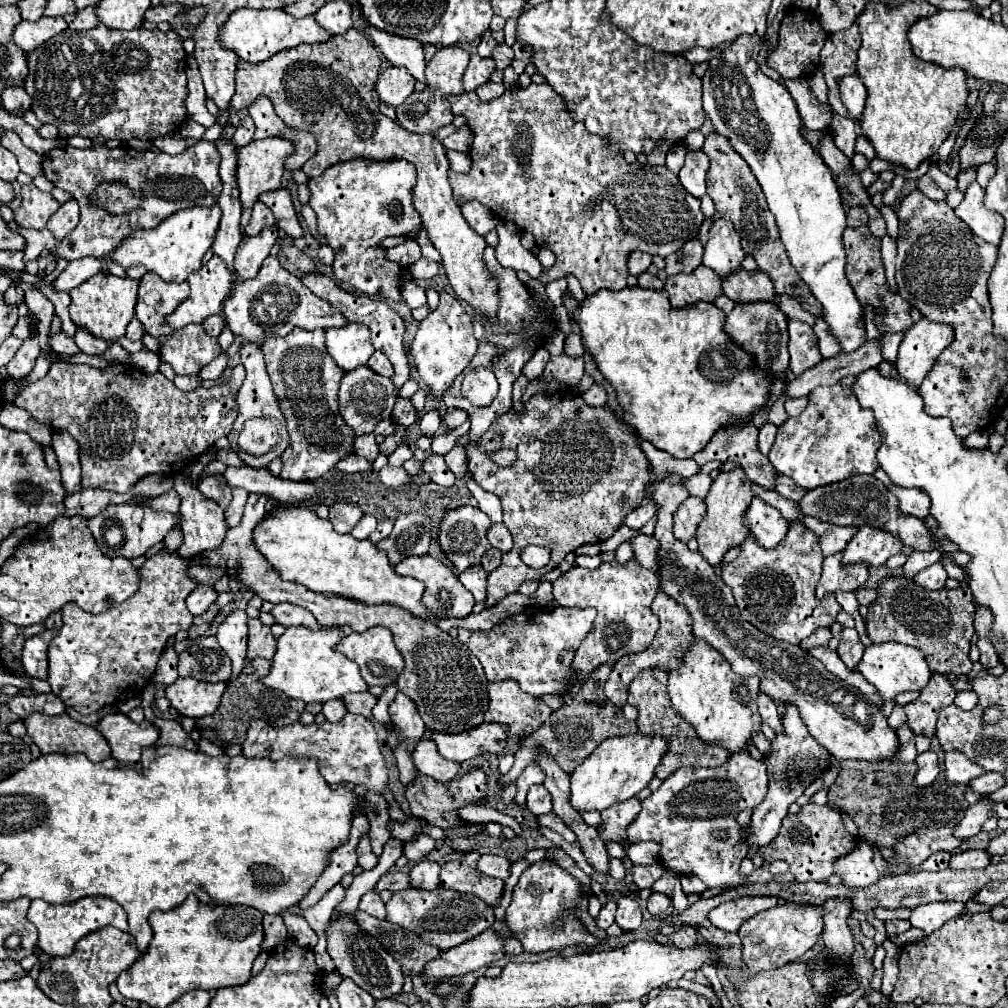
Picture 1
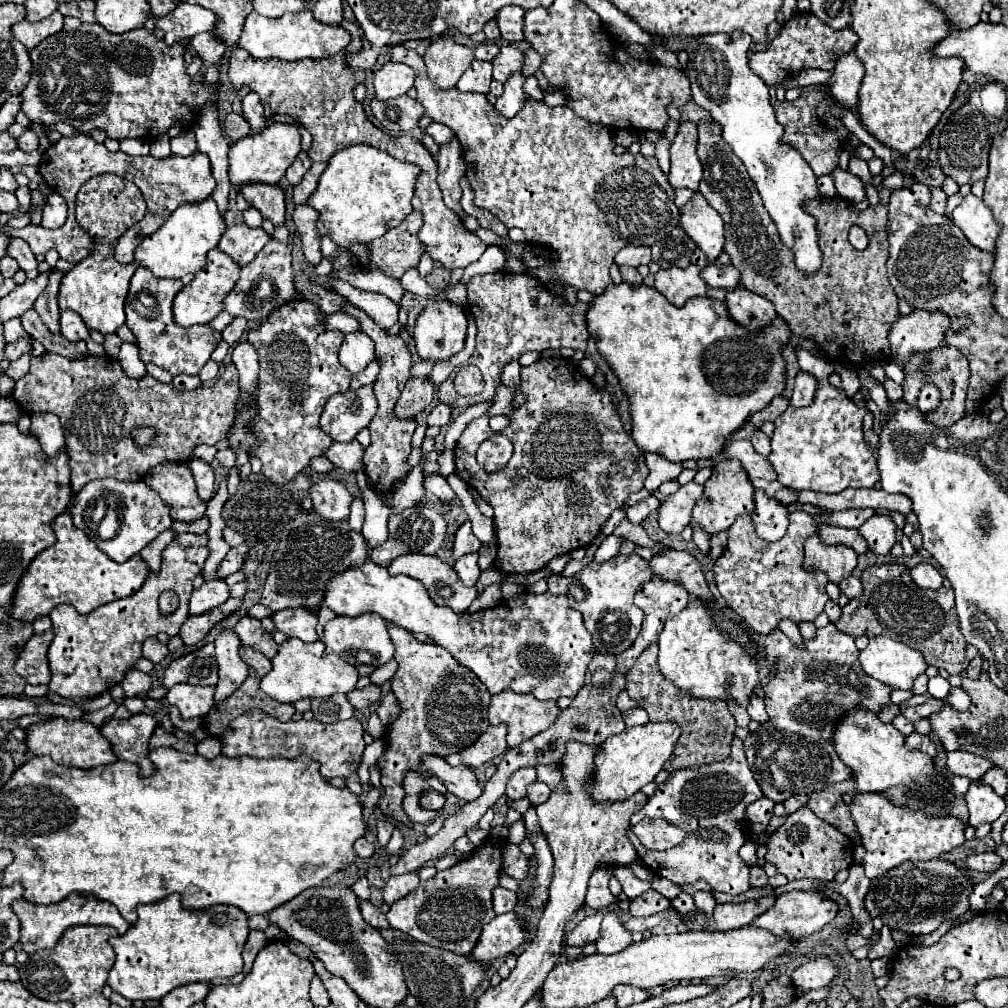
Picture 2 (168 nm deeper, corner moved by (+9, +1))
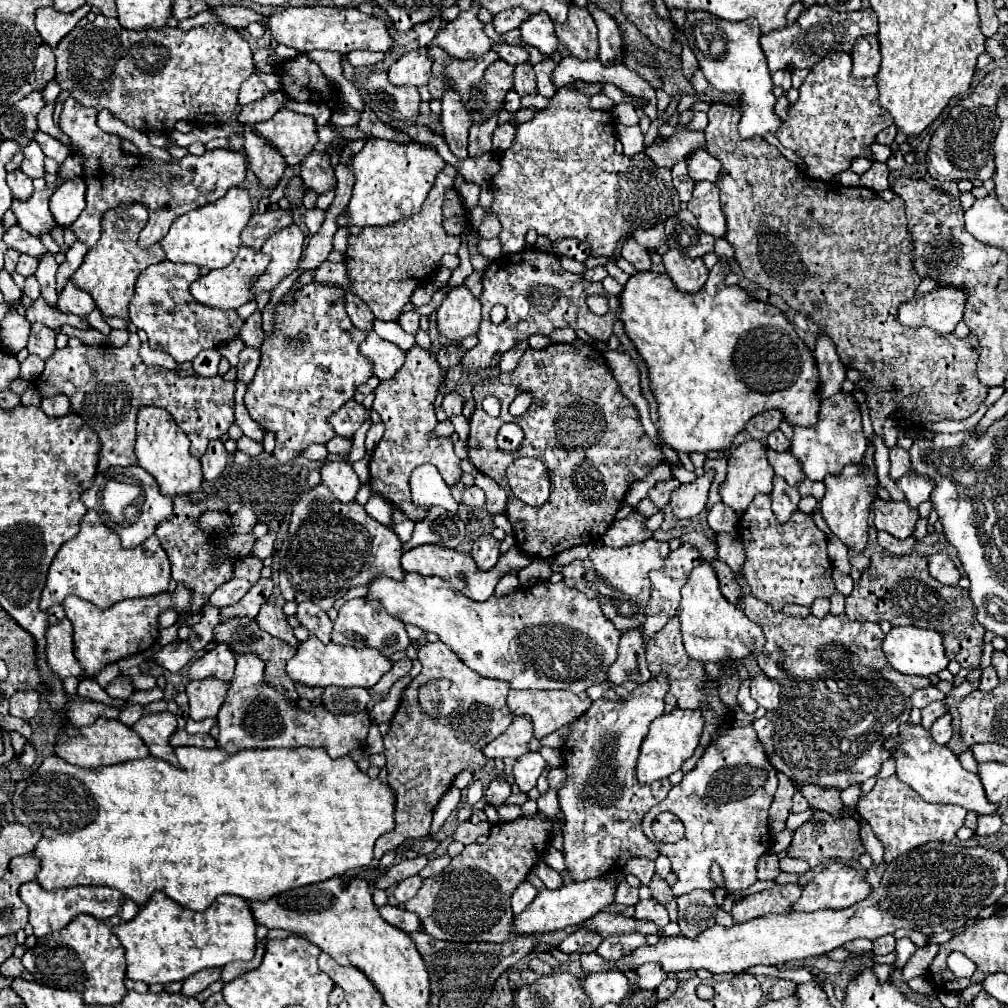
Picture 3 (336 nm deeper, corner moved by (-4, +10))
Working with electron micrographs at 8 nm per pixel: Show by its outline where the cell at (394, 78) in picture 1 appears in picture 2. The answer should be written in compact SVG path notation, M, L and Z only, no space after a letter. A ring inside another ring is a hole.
M389 61L375 73L375 95L381 101L405 95L413 87L413 81L415 73L407 65Z

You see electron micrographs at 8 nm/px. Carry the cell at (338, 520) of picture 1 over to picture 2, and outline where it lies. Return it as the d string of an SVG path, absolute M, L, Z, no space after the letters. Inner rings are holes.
M321 479L309 489L313 509L327 521L343 521L349 517L349 505L353 495L345 485L335 479Z

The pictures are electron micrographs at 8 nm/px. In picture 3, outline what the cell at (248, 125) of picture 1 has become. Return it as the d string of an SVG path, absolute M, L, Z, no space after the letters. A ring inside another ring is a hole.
M282 90L272 92L264 100L258 100L258 102L252 102L248 106L242 106L240 112L238 112L238 116L236 116L236 122L240 126L246 126L246 124L252 126L256 122L268 120L270 116L274 116L280 110L280 106L282 106L284 100L286 100L286 96L284 96Z

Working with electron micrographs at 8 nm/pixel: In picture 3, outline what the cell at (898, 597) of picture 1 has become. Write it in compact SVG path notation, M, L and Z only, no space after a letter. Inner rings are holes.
M872 554L870 566L862 572L860 582L846 598L844 614L848 620L888 620L892 626L910 624L924 630L936 630L942 634L948 660L956 660L962 668L978 668L980 664L986 630L976 624L976 608L972 600L968 600L968 590L962 590L960 586L944 586L932 578L924 556ZM894 606L898 608L896 612Z

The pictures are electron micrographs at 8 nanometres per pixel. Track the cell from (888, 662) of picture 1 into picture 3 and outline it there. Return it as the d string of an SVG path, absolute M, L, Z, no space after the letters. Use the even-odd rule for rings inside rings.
M894 626L882 642L888 664L900 674L930 676L948 666L942 636L916 626Z

